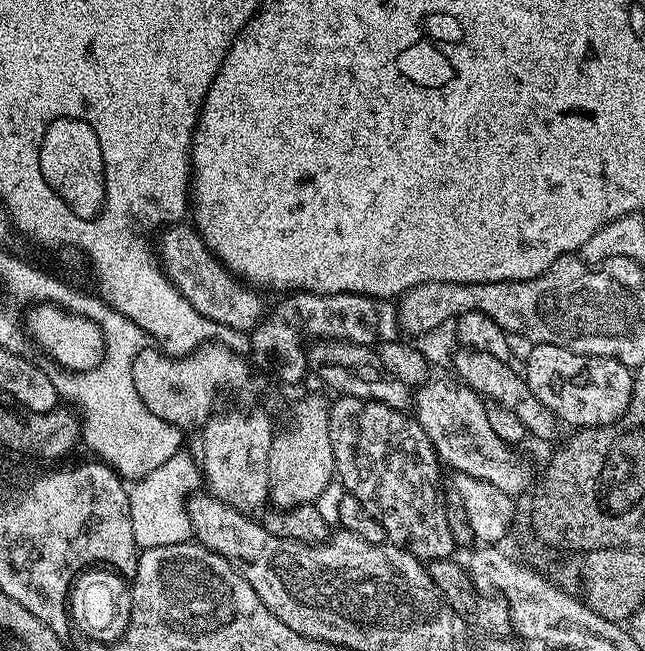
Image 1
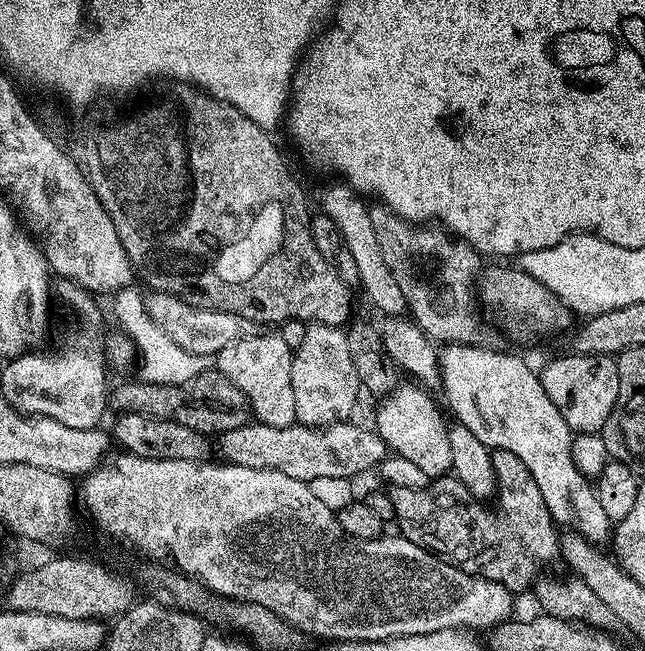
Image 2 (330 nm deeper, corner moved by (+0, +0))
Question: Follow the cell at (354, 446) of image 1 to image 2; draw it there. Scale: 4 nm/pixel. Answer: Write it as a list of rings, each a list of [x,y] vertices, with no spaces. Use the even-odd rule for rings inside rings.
[[[495,449],[492,453],[492,461],[494,462],[494,474],[496,475],[496,486],[498,489],[498,501],[500,500],[500,509],[497,512],[491,512],[488,506],[476,506],[480,508],[440,508],[440,488],[439,483],[429,483],[426,488],[392,488],[390,495],[394,502],[394,521],[395,527],[398,526],[399,535],[405,536],[410,542],[414,542],[418,546],[428,549],[429,552],[435,552],[437,556],[453,563],[457,568],[464,572],[468,572],[471,576],[481,576],[487,580],[498,582],[502,586],[506,586],[512,593],[520,594],[523,588],[531,589],[535,585],[540,572],[552,559],[559,557],[561,533],[558,531],[558,525],[553,520],[550,510],[546,506],[546,498],[542,498],[542,490],[538,490],[538,482],[534,482],[534,474],[530,474],[530,470],[526,470],[526,462],[522,462],[522,458],[518,458],[518,454],[510,454],[510,450]]]

